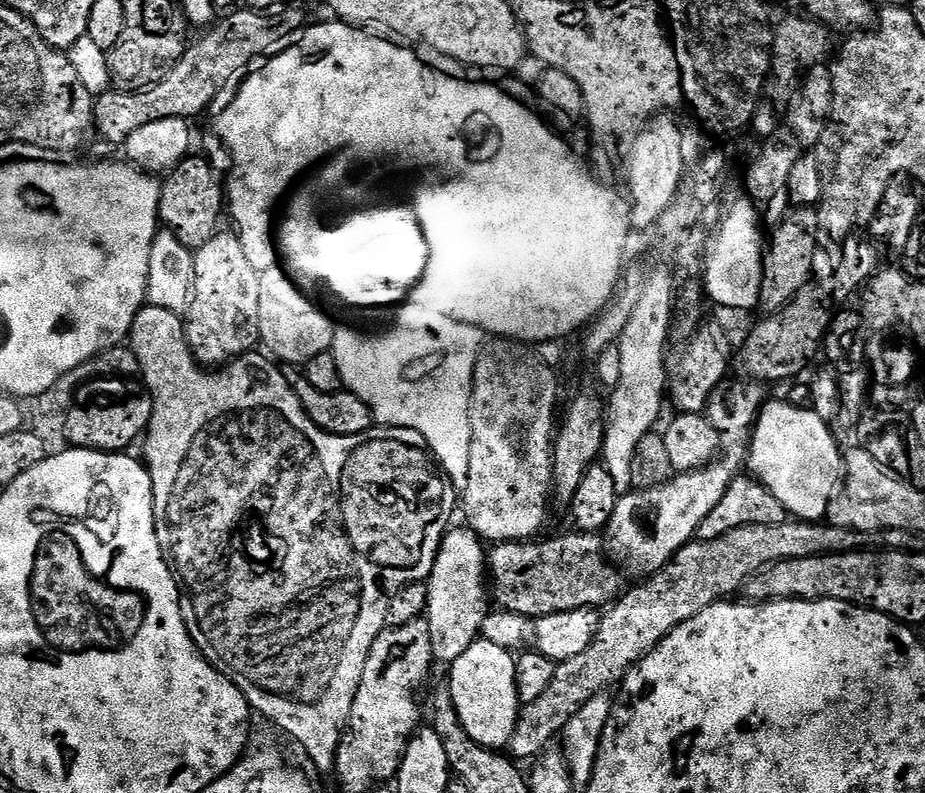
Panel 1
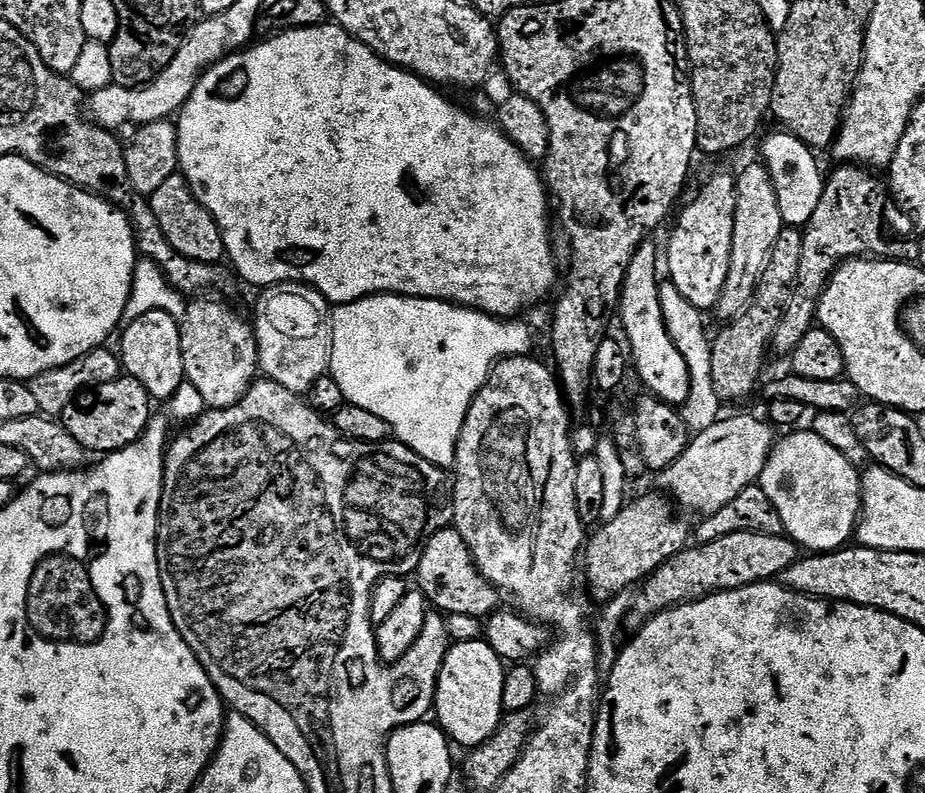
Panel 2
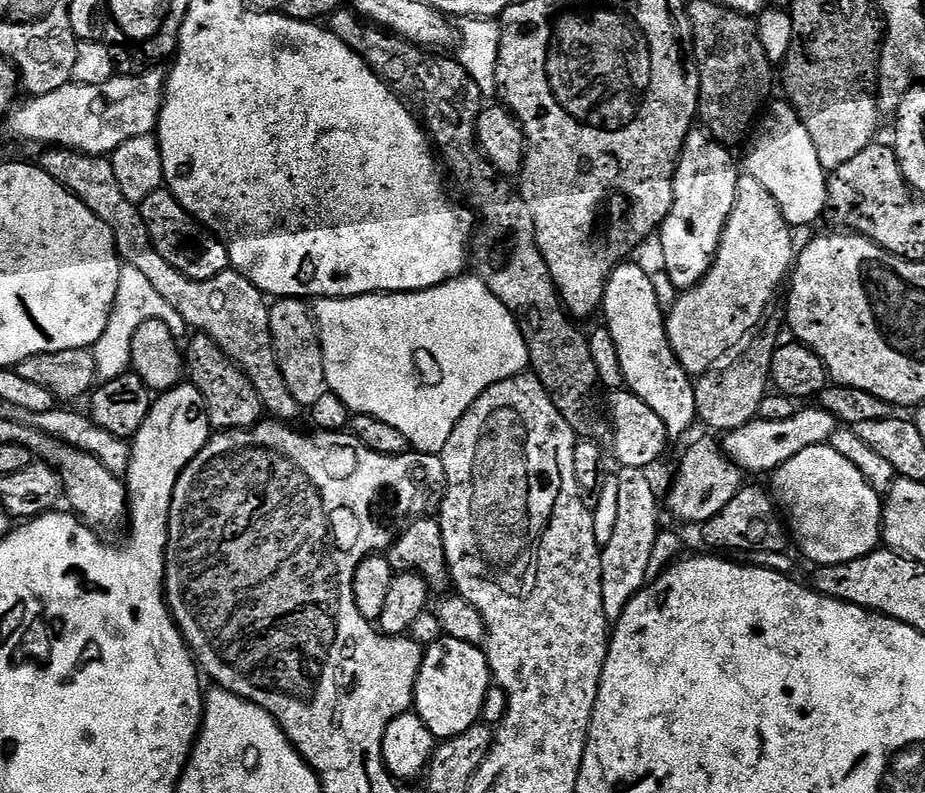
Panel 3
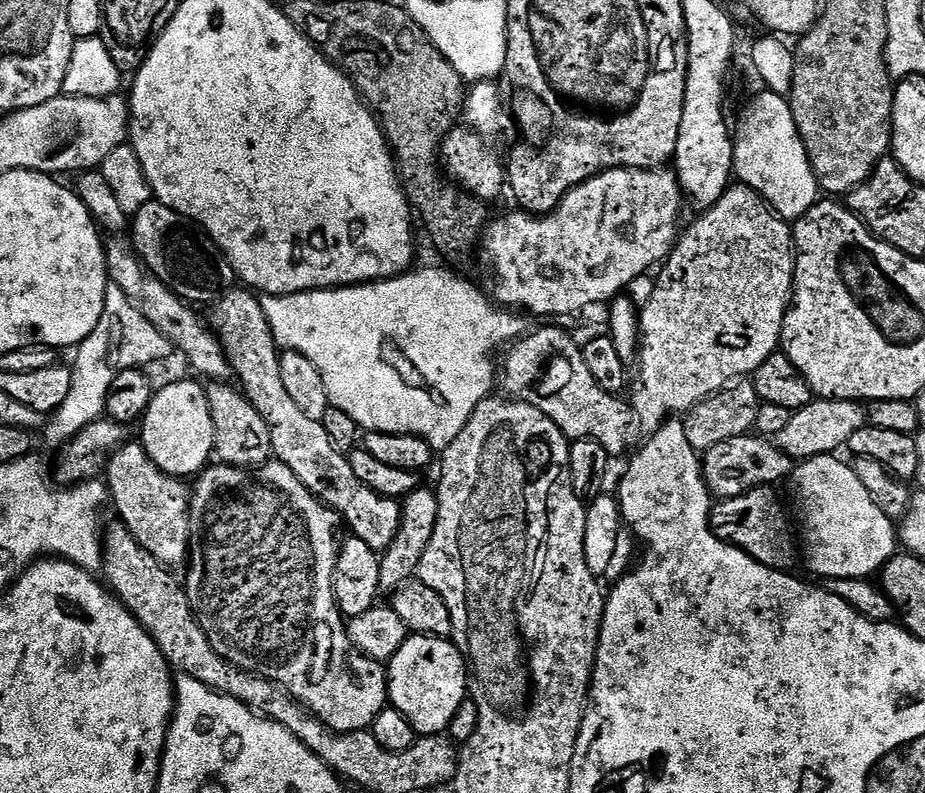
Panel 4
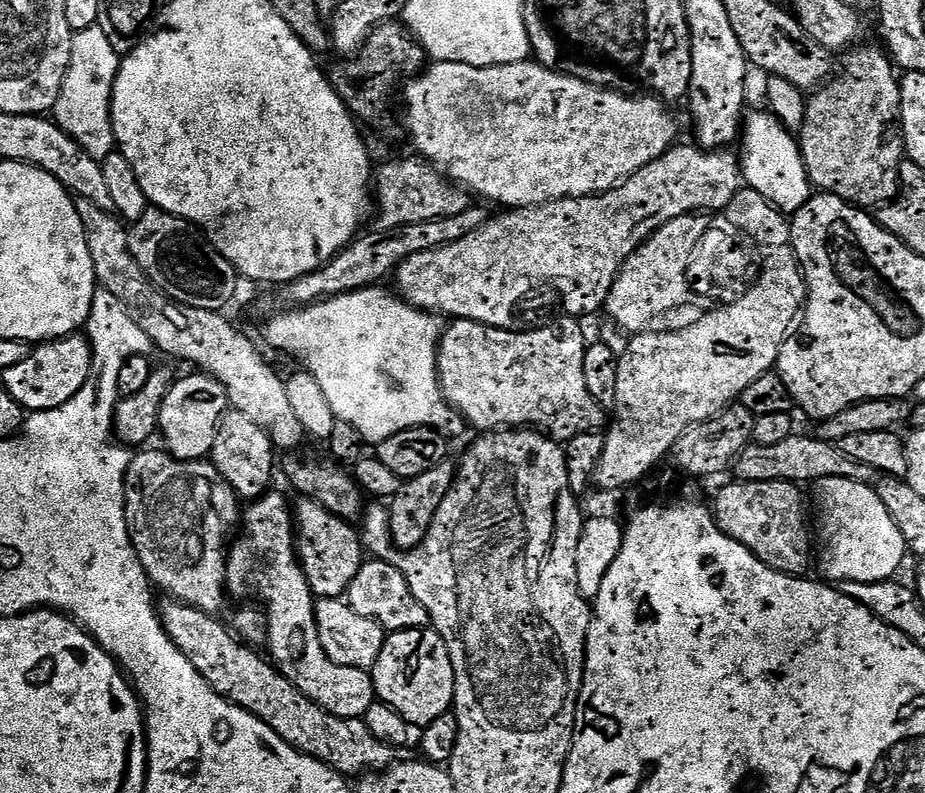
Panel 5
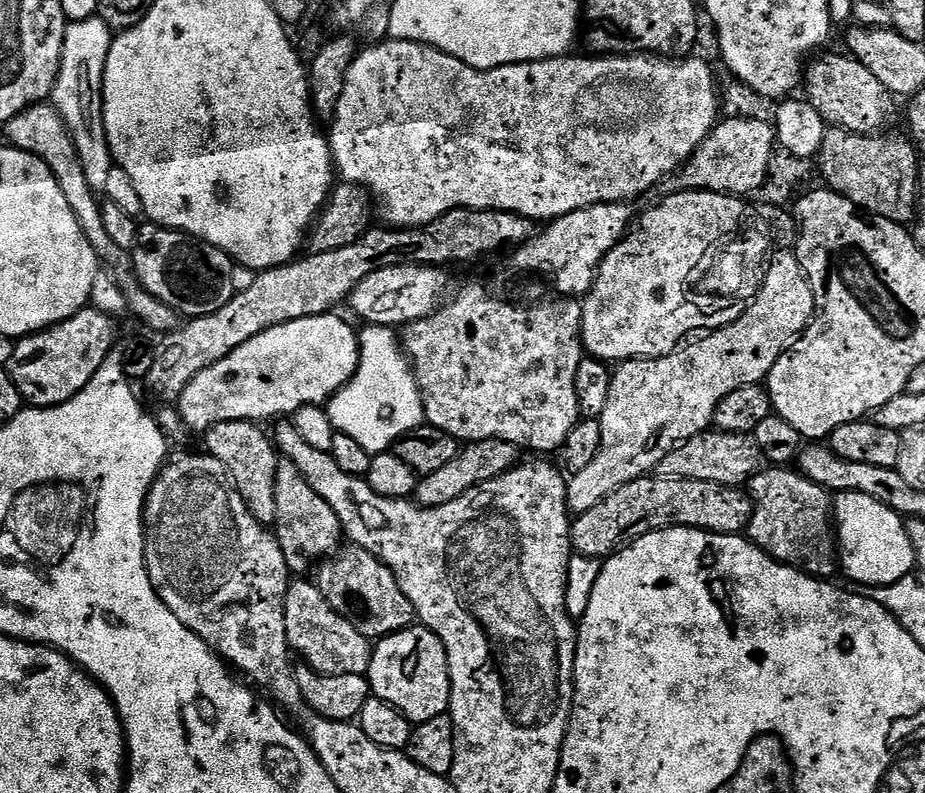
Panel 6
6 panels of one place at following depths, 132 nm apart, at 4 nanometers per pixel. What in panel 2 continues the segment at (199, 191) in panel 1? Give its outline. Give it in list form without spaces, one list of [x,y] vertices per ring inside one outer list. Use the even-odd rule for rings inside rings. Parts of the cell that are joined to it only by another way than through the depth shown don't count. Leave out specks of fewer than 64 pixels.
[[[173,174],[166,179],[166,182],[150,196],[150,203],[158,226],[176,255],[184,256],[187,260],[198,264],[219,265],[220,259],[222,261],[225,259],[224,239],[220,228],[206,210],[206,206],[194,195],[184,176]]]

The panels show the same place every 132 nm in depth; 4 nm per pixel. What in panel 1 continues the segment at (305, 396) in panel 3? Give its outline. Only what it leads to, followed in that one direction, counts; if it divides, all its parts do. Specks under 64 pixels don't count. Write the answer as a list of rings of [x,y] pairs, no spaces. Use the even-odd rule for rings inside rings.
[[[280,266],[266,269],[259,273],[259,277],[258,326],[263,351],[281,365],[292,364],[288,366],[303,366],[310,362],[310,358],[318,358],[318,354],[329,351],[336,337],[337,325],[332,324],[331,314],[312,297],[311,290],[295,284],[292,281],[295,279]]]

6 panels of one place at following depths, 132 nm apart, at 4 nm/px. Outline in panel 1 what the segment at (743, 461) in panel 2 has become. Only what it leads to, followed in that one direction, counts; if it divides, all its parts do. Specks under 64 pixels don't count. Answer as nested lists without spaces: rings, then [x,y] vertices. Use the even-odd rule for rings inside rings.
[[[725,454],[704,468],[677,473],[658,486],[621,495],[604,530],[604,548],[608,558],[625,573],[628,571],[636,576],[632,578],[649,577],[662,570],[682,545],[692,542],[703,518],[718,506],[730,482],[739,475],[741,457],[739,460],[734,454]]]

